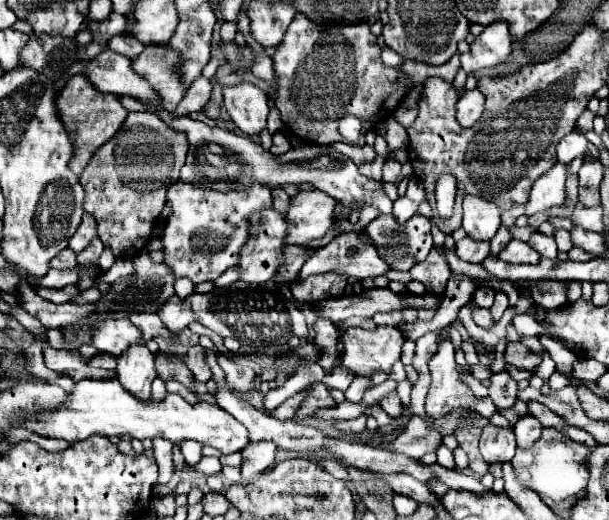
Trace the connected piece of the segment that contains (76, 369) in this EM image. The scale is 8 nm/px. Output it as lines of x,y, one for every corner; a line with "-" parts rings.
47,348
43,352
45,356
45,366
59,372
59,374
65,374
65,376
71,376
75,380
83,380
83,378
93,378
93,380
105,380
111,376
111,372
107,370
101,370
101,368
91,368
87,366
85,360
79,358
79,354
75,352
69,352
69,350
55,350
55,348

